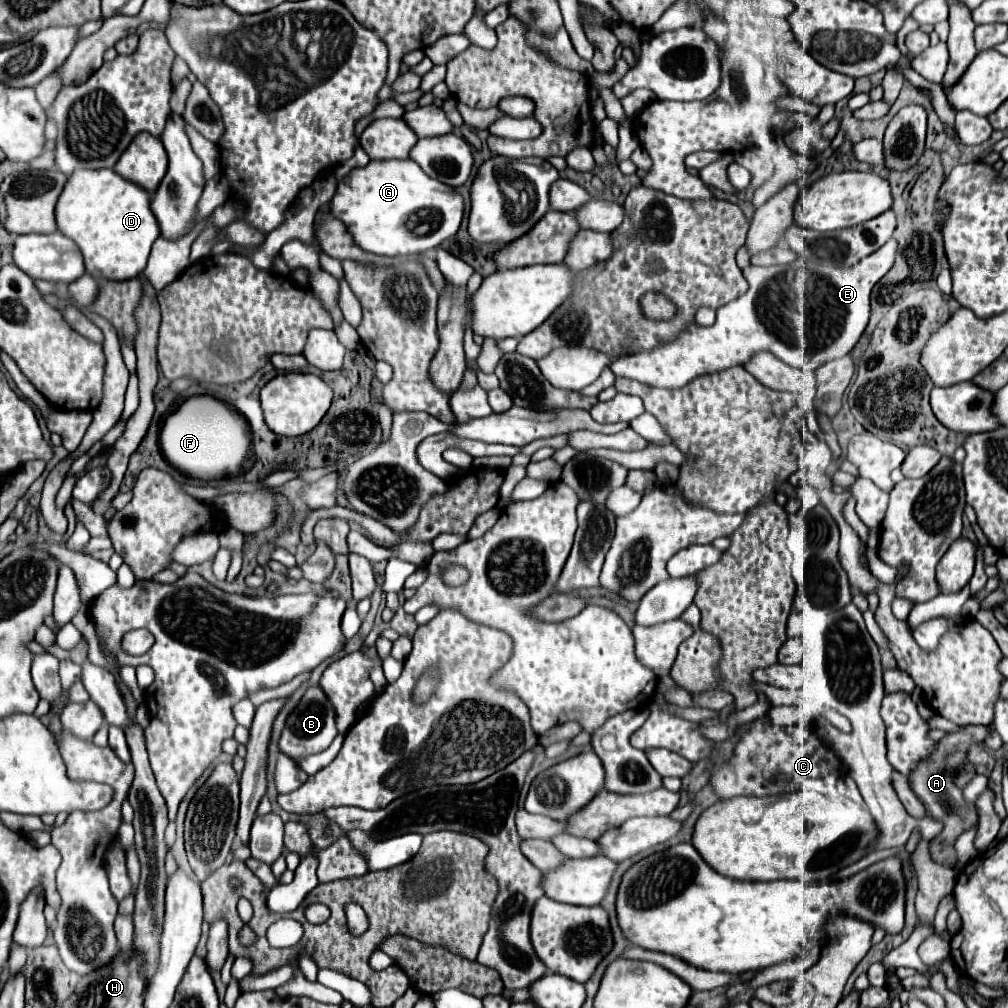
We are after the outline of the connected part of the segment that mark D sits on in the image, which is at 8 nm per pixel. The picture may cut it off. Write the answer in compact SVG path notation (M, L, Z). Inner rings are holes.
M79 169L77 173L73 173L61 193L61 199L57 201L55 219L57 229L79 245L85 257L85 269L95 279L125 281L141 275L147 265L151 245L161 235L159 223L151 211L151 193L145 191L141 185L123 179L113 169Z

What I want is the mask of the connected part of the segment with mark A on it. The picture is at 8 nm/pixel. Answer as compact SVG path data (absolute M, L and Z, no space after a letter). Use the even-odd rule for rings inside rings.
M965 725L961 731L949 731L937 741L933 749L933 761L921 761L921 765L907 775L909 787L925 807L925 817L933 817L943 823L943 831L935 837L935 841L941 845L953 845L953 841L957 841L965 829L973 829L973 825L979 823L979 811L975 803L967 803L963 789L957 789L957 769L961 769L961 765L967 761L971 745L983 743L987 735L989 727L985 725Z

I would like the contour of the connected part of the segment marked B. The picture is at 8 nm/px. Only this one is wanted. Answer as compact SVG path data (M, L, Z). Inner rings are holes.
M309 687L305 695L301 697L299 705L287 717L285 729L279 739L279 749L291 759L297 759L297 755L311 755L311 753L325 751L337 735L339 733L337 733L337 723L335 723L335 709L331 701L325 697L321 687Z

